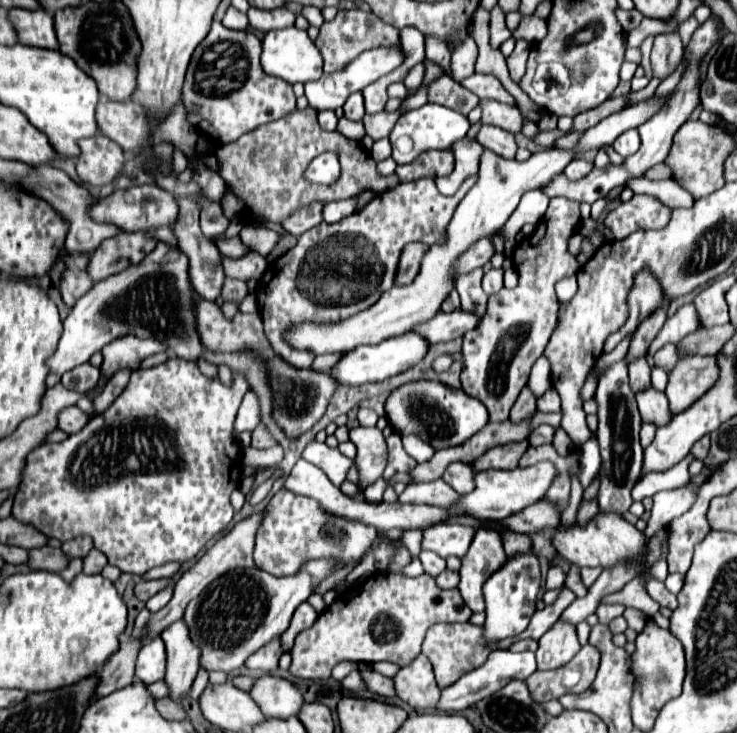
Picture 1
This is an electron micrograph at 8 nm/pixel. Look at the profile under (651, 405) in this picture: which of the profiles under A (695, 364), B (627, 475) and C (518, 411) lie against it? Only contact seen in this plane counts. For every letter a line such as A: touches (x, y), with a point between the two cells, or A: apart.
A: touches (668, 404)
B: touches (637, 407)
C: apart

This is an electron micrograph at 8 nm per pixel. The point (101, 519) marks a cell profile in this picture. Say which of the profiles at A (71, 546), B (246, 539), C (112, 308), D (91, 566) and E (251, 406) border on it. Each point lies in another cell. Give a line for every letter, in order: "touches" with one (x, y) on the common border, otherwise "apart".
A: touches (82, 535)
B: touches (220, 534)
C: touches (182, 357)
D: touches (103, 554)
E: touches (237, 411)

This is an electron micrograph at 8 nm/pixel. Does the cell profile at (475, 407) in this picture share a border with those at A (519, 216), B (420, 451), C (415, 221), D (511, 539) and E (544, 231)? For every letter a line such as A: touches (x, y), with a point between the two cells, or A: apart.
A: apart
B: touches (421, 438)
C: apart
D: apart
E: touches (479, 400)

